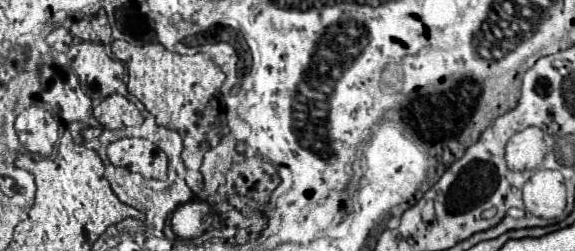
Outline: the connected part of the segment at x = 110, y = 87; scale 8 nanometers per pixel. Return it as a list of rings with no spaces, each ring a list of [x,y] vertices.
[[[78,41],[70,49],[70,65],[80,79],[82,91],[92,99],[94,105],[98,105],[102,99],[106,99],[122,87],[124,65],[114,61],[106,53],[104,45]]]

